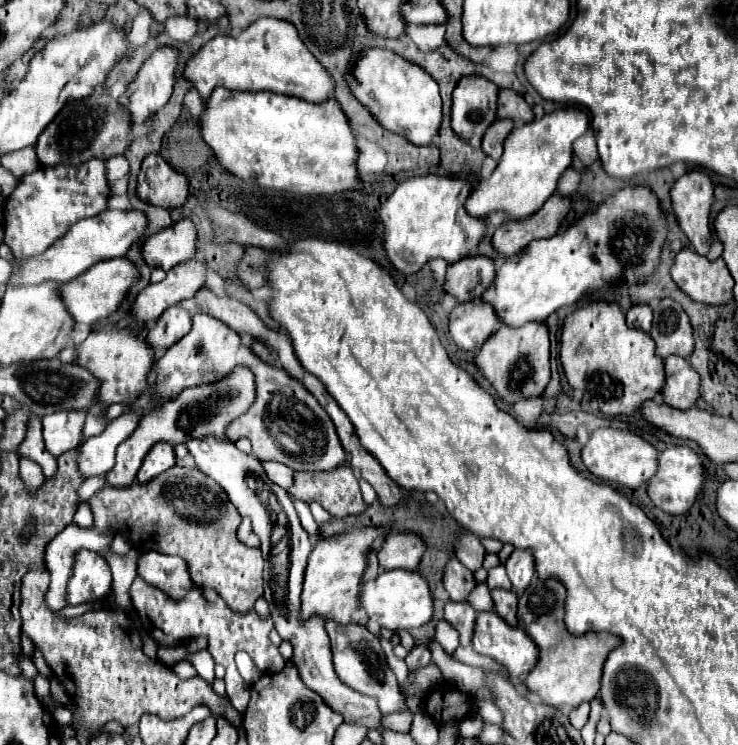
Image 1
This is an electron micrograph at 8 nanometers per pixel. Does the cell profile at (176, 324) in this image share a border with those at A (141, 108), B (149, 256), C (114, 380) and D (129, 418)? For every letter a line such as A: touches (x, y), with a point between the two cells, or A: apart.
A: apart
B: apart
C: touches (150, 346)
D: apart

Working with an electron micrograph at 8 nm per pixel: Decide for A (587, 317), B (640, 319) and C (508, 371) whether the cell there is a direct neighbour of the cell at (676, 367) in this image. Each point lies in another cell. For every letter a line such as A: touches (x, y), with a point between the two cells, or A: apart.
A: touches (664, 375)
B: apart
C: apart

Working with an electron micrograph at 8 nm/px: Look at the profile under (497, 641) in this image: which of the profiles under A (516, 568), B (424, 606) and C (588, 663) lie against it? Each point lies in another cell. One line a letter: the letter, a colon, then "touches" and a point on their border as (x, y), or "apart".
A: apart
B: apart
C: touches (533, 644)

